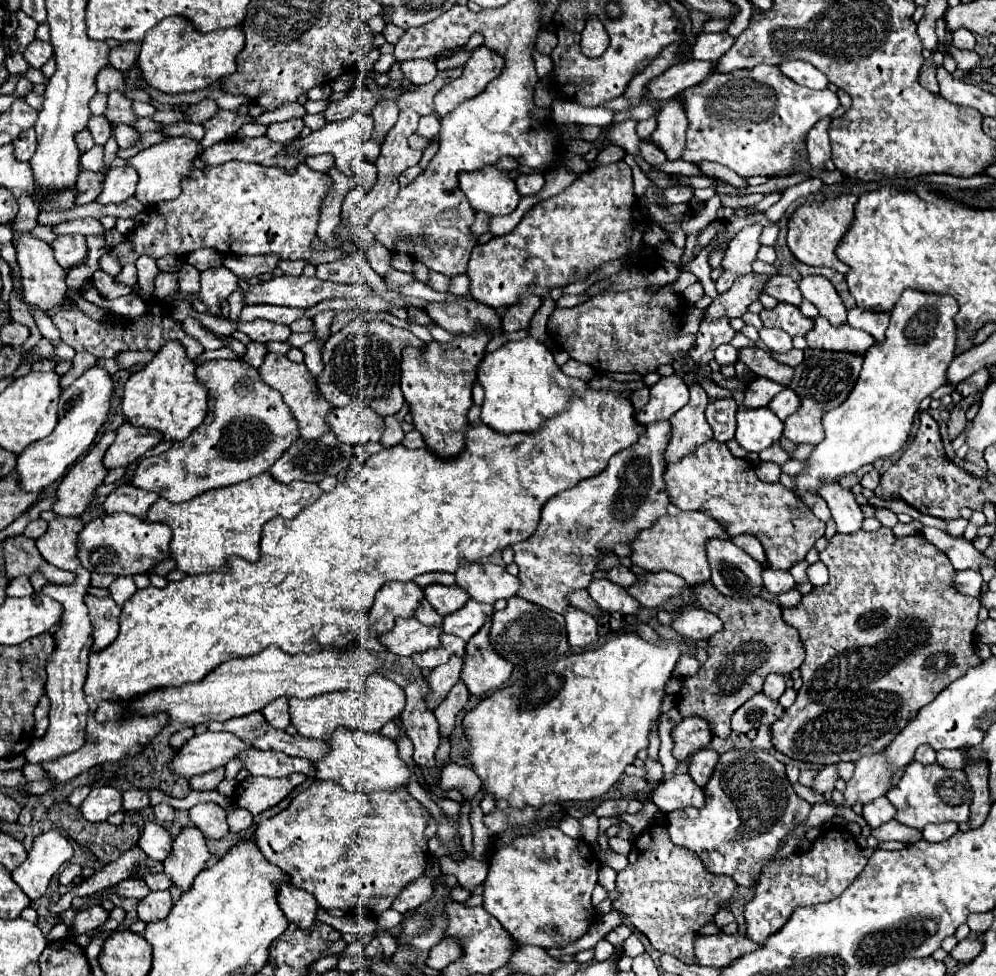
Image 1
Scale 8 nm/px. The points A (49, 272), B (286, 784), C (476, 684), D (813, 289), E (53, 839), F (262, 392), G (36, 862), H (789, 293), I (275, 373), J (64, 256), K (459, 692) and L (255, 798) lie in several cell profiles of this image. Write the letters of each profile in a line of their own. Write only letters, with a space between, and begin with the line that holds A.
A
B L
C
D
E G
F
H
I
J
K

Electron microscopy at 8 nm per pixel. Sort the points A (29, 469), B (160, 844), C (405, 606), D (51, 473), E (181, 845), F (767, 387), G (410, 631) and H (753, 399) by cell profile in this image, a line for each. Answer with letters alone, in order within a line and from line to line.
A D
B
C
E
F H
G

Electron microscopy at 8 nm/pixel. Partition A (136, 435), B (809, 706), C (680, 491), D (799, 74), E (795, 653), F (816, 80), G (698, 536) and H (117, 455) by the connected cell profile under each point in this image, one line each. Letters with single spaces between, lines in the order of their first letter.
A H
B
C
D F
E
G

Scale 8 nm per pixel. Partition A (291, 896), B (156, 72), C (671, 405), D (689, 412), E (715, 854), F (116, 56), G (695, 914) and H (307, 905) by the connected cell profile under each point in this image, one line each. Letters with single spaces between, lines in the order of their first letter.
A H
B
C
D
E
F
G

